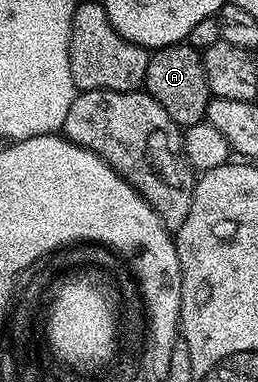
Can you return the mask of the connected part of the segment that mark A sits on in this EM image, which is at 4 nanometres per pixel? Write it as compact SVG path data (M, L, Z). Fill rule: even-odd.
M187 41L169 47L157 47L149 54L143 90L154 97L154 101L158 101L158 105L162 105L162 109L166 109L166 113L170 113L170 117L182 129L205 122L206 105L213 98L206 81L204 56Z

